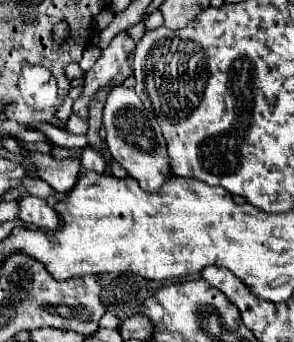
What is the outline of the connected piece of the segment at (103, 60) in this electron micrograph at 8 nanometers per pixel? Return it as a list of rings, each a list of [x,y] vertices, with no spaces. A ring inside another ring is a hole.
[[[120,31],[108,47],[98,57],[96,65],[84,75],[84,93],[80,99],[74,101],[74,113],[88,119],[88,105],[94,97],[94,93],[106,85],[118,87],[126,77],[132,75],[132,69],[126,61],[128,53],[134,51],[136,43],[128,35],[128,31]]]

